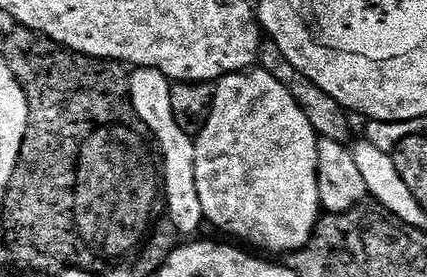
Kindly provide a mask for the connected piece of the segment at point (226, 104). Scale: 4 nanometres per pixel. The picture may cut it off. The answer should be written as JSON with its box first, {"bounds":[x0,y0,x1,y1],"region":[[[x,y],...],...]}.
{"bounds":[194,68,322,256],"region":[[[253,68],[243,74],[228,74],[227,77],[215,83],[214,87],[215,94],[213,96],[212,110],[209,112],[208,119],[200,134],[197,134],[194,138],[196,144],[198,200],[202,200],[204,217],[209,223],[213,222],[218,229],[225,230],[226,233],[233,234],[236,238],[241,238],[241,240],[236,239],[241,243],[249,242],[249,244],[244,244],[247,244],[249,247],[257,246],[257,248],[252,247],[257,251],[267,252],[272,256],[280,256],[276,254],[290,256],[296,250],[301,250],[308,243],[310,236],[316,231],[317,222],[322,217],[318,180],[318,150],[321,139],[314,132],[310,120],[306,120],[306,112],[302,112],[302,108],[298,108],[294,96],[290,96],[290,92],[286,92],[286,88],[282,88],[282,84],[278,84],[278,80],[274,80],[274,76],[270,76],[270,72]]]}

